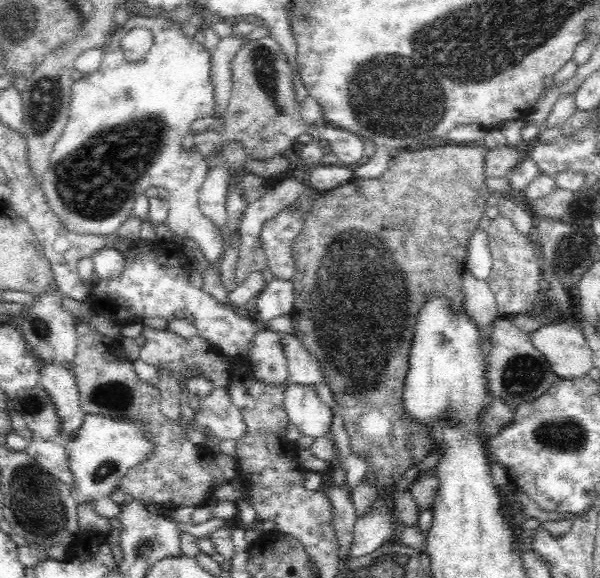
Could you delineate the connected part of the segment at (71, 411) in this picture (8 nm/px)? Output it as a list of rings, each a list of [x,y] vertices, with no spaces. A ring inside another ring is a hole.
[[[40,361],[40,365],[40,385],[50,395],[60,417],[59,437],[56,440],[66,446],[79,433],[88,414],[82,410],[73,370],[60,367],[58,363]]]

